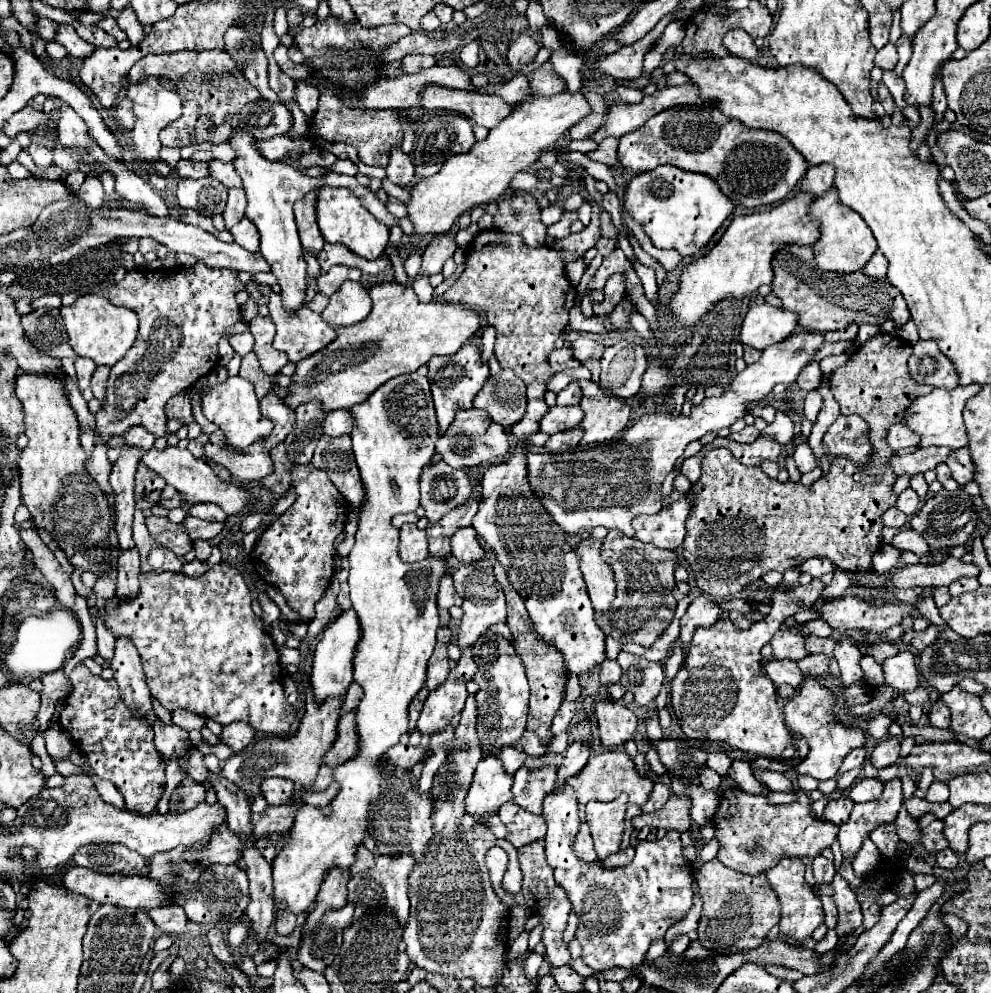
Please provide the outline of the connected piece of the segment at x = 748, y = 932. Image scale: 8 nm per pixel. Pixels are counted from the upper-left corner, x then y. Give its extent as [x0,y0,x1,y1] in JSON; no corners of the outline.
[698,859,780,953]

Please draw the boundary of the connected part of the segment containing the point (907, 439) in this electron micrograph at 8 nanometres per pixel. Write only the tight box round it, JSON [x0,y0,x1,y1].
[886,423,920,453]

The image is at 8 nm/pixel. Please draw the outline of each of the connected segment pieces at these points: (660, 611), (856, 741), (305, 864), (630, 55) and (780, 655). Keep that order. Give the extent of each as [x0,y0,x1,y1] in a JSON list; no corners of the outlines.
[[596,531,678,659],[784,677,866,781],[272,373,450,915],[596,14,675,79],[770,631,808,661]]

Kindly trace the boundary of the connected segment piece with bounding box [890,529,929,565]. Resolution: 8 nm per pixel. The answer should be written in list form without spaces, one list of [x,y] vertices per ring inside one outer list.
[[[902,529],[898,531],[894,539],[890,542],[893,547],[902,547],[904,551],[918,553],[920,555],[920,564],[927,565],[926,555],[929,551],[928,543],[920,539],[920,535],[912,529]]]

